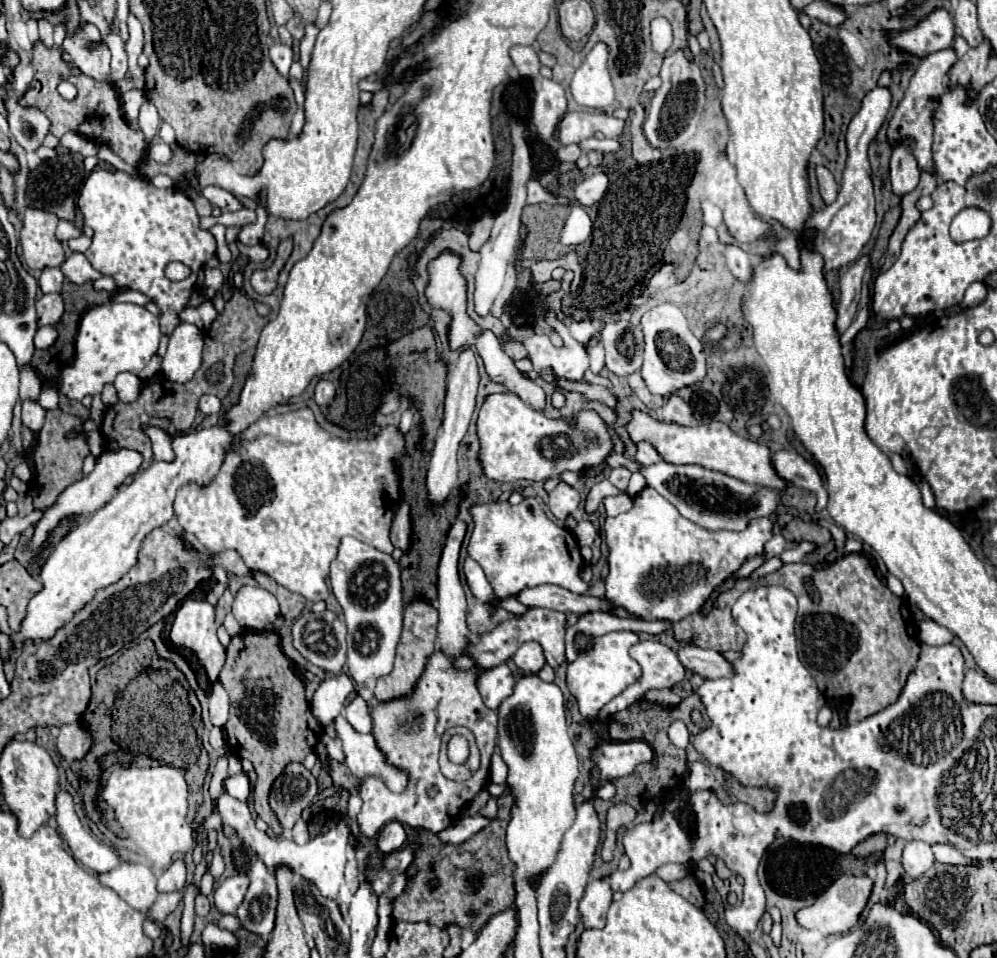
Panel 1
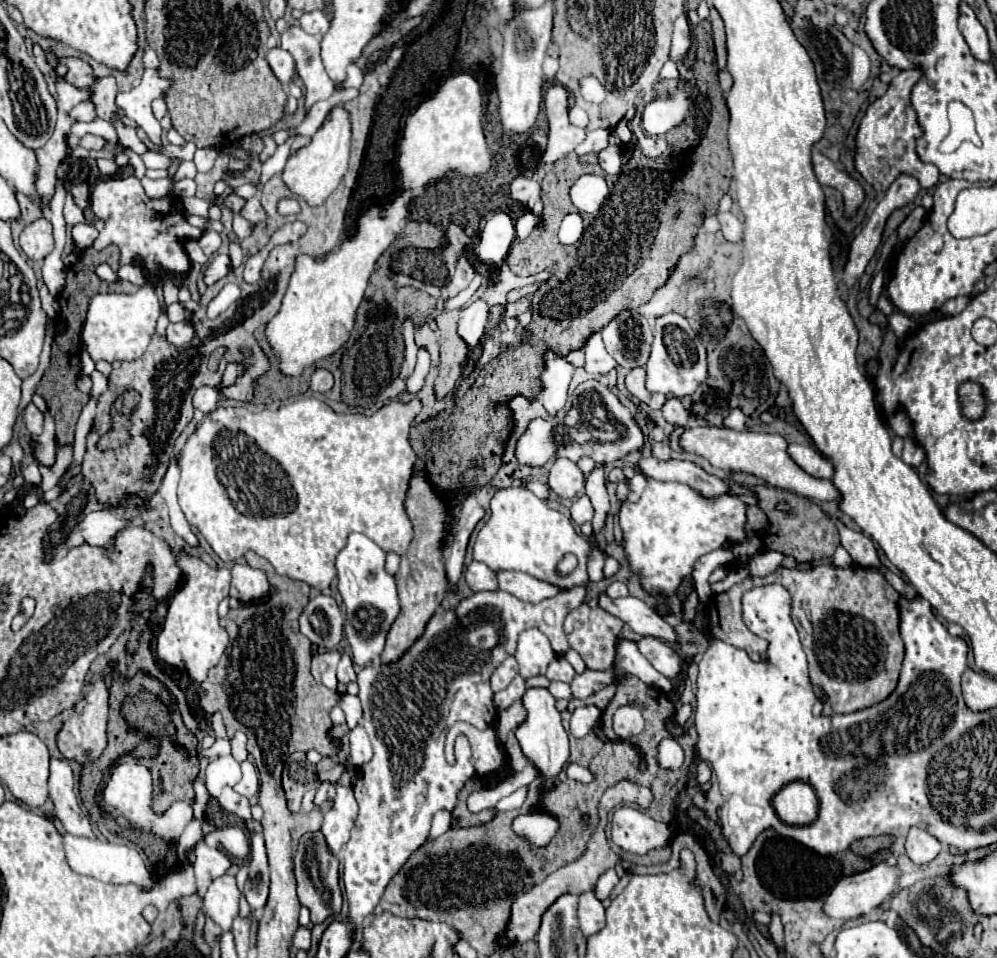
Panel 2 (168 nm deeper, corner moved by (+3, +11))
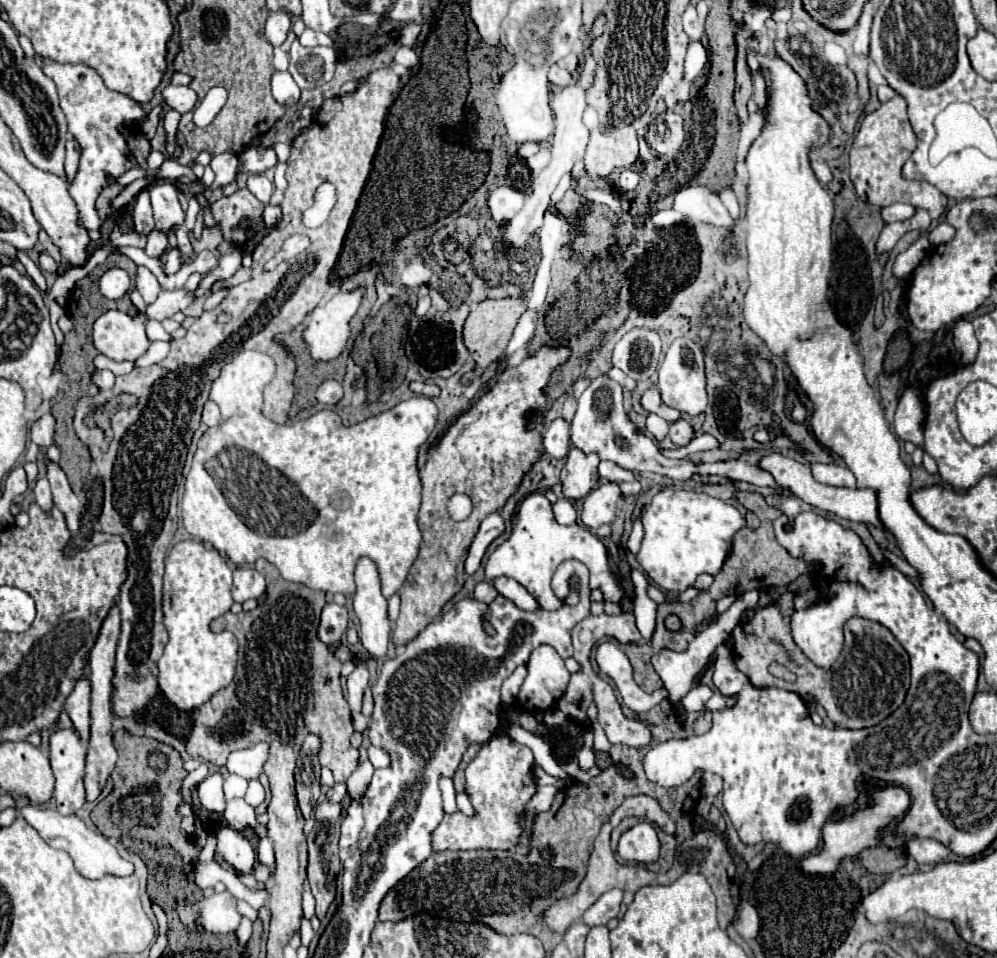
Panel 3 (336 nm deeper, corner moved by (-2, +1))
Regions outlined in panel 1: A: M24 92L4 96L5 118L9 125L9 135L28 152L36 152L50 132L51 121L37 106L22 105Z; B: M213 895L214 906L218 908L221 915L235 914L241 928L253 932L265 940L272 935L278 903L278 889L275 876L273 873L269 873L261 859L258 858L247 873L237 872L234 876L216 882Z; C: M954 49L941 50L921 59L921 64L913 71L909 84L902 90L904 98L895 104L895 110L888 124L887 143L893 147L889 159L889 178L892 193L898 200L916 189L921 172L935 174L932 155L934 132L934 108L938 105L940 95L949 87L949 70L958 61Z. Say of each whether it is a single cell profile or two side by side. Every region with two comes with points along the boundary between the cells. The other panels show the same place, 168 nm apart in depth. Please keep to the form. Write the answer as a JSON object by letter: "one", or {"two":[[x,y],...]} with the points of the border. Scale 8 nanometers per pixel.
{"A":"one","B":{"two":[[247,873],[249,882],[235,913]]},"C":{"two":[[893,147],[900,142],[908,140],[910,142],[911,154],[921,171]]}}

